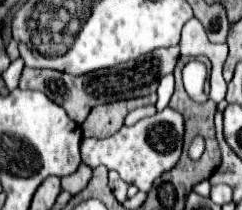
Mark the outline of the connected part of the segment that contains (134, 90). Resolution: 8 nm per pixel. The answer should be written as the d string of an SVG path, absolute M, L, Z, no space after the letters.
M168 47L168 49L156 49L146 57L140 57L136 61L128 61L122 63L118 67L112 69L100 69L94 71L90 75L82 75L82 77L72 77L60 71L52 71L52 69L28 69L24 67L22 77L20 77L20 89L36 89L36 91L44 91L54 103L62 105L68 113L70 119L74 119L78 125L86 119L86 115L90 113L92 107L102 105L102 103L110 103L110 101L120 101L120 99L132 99L132 97L144 97L148 93L156 93L158 87L158 79L166 73L174 71L174 65L180 57L180 49L178 47Z

